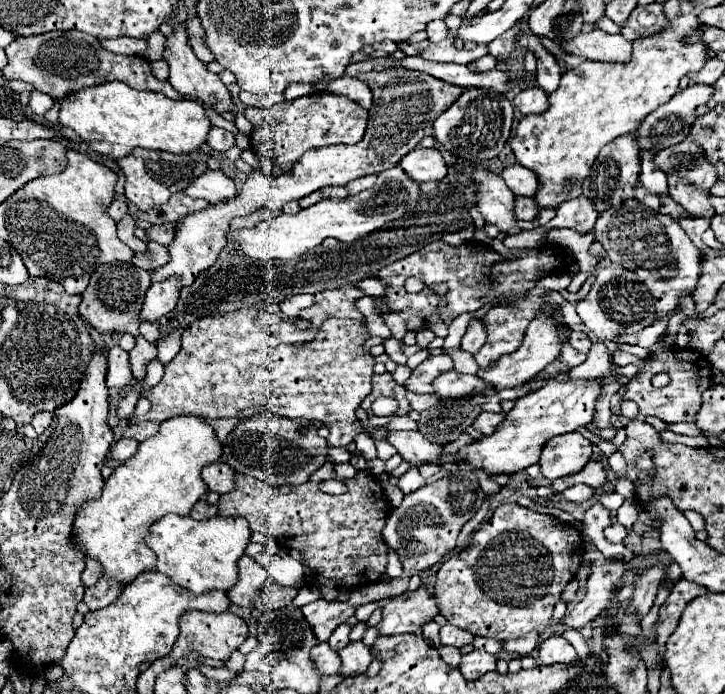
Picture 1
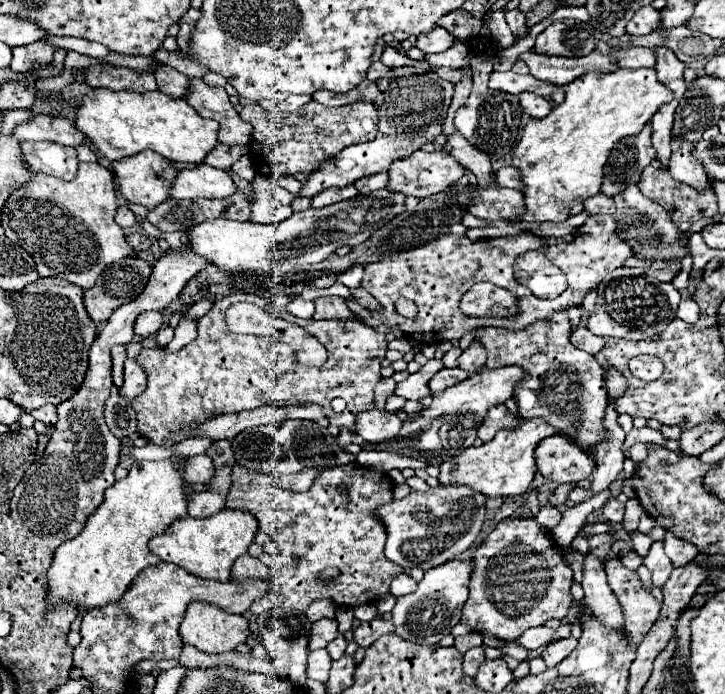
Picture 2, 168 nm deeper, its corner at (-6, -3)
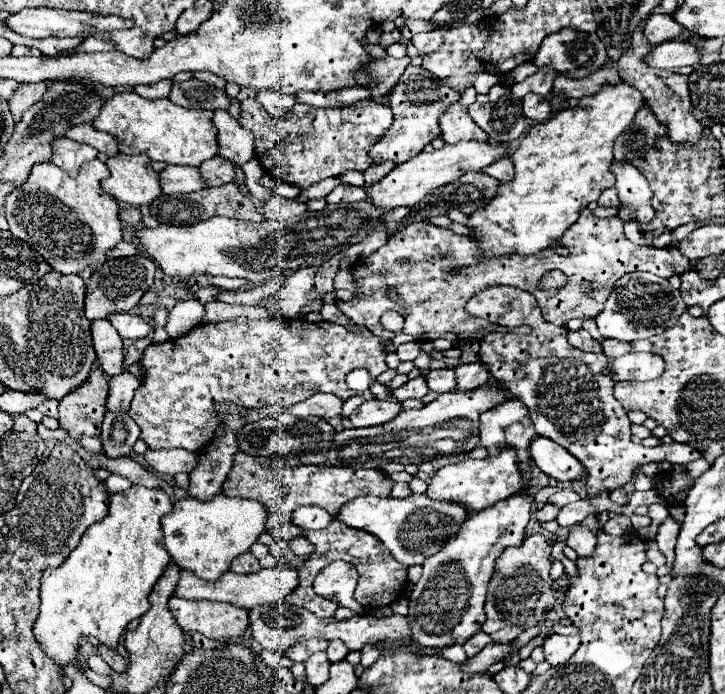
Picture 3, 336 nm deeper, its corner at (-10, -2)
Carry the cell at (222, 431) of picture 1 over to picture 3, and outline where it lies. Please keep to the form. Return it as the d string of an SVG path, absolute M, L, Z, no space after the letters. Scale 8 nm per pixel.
M318 393L312 395L306 401L300 401L296 405L290 405L286 409L288 413L296 415L296 417L322 417L322 419L330 419L330 417L338 417L342 411L342 399L338 399L336 395L328 395L328 393Z

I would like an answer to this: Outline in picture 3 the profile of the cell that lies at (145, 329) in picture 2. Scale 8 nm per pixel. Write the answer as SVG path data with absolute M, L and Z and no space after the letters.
M112 313L108 321L116 327L116 331L124 339L142 339L142 337L148 337L154 329L144 317L132 315L132 313Z

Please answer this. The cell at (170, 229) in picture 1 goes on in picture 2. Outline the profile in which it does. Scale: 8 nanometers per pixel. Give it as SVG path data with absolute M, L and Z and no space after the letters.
M130 234L126 236L126 242L136 250L136 252L142 252L142 250L148 250L150 248L150 240L142 234Z

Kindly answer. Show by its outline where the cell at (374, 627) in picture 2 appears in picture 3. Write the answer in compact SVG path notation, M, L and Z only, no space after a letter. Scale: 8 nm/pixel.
M366 645L364 649L362 649L362 665L364 667L370 667L378 657L380 657L380 653L382 653L382 649L380 649L380 645Z

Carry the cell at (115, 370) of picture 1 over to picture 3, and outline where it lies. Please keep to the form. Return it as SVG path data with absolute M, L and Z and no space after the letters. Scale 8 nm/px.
M92 321L92 343L96 349L96 359L102 365L108 377L120 375L124 371L124 353L122 353L122 337L114 331L112 323Z

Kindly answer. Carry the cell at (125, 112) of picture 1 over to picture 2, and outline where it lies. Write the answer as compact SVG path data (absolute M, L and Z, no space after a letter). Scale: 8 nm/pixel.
M96 88L88 92L78 108L76 128L108 160L122 160L142 150L152 150L166 160L182 164L200 164L218 144L218 122L202 118L188 102L174 100L162 92L112 92Z

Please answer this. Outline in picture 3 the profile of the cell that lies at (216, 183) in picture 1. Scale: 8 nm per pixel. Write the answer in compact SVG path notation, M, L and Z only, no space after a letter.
M168 165L162 173L162 191L164 193L190 193L206 189L206 183L200 175L198 167L182 167L182 165Z

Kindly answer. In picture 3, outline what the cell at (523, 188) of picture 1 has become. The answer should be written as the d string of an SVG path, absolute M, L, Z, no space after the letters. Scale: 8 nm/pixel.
M498 159L496 163L488 165L484 169L484 173L488 173L494 179L498 179L500 183L508 183L508 181L514 179L514 165L512 165L510 159Z

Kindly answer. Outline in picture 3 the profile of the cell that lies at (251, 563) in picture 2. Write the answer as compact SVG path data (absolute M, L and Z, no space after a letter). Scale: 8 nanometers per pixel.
M242 553L240 557L236 557L232 561L232 567L230 567L230 571L234 571L234 573L254 573L260 569L262 569L260 561L250 553Z

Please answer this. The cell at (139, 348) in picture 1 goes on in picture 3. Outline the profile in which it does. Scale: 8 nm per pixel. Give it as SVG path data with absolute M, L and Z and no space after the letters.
M124 371L122 375L112 377L110 393L108 393L108 401L106 401L108 411L128 411L130 401L138 387L140 387L140 381L134 379L134 375L130 375L130 371Z

